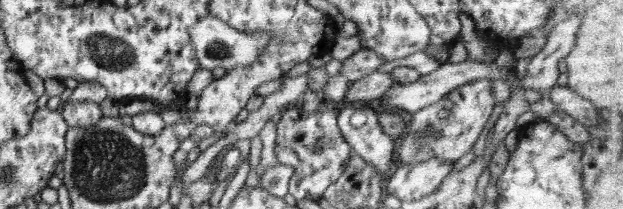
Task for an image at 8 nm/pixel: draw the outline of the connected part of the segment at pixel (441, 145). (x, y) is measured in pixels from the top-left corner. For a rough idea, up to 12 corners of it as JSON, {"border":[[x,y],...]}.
{"border":[[492,79],[414,112],[397,166],[473,150],[496,104]]}

